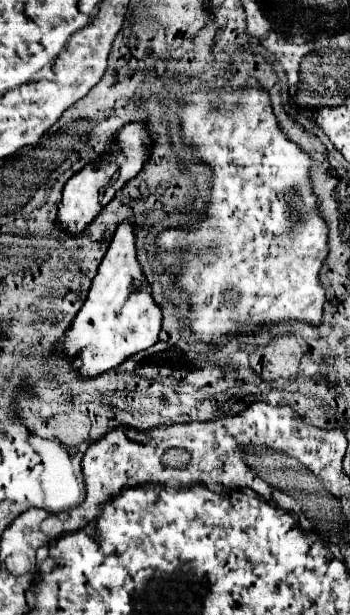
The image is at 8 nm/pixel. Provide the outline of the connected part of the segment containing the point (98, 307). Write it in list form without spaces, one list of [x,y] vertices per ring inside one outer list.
[[[130,221],[118,225],[108,253],[92,279],[92,287],[82,309],[70,323],[64,339],[54,345],[54,351],[66,357],[80,377],[96,377],[112,367],[118,367],[118,363],[128,359],[132,353],[152,347],[158,339],[162,313],[158,305],[154,305],[150,285],[138,267],[134,239],[134,225]]]

